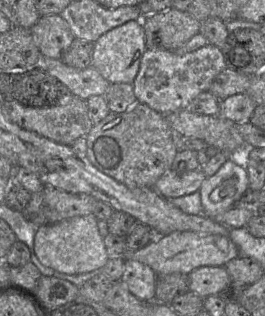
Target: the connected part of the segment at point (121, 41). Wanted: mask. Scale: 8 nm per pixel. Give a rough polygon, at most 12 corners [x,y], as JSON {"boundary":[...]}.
{"boundary":[[143,21],[93,43],[92,66],[132,85],[147,49]]}

